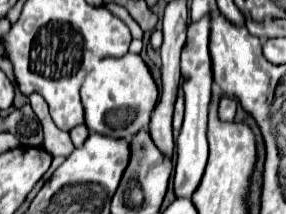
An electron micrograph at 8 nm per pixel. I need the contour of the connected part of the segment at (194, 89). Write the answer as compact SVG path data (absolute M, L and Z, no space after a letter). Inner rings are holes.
M202 18L196 24L188 26L188 40L182 50L182 78L184 78L184 96L186 96L186 114L184 126L176 140L176 178L174 178L174 192L176 196L190 198L198 188L206 162L208 162L208 142L206 142L206 116L210 104L210 86L212 86L212 68L210 68L210 54L208 54L208 32L210 20Z

